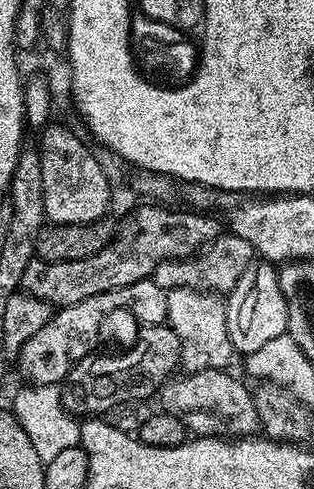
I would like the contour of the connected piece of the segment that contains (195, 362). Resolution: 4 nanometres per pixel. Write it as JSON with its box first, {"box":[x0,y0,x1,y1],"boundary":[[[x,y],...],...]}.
{"box":[166,287,236,373],"boundary":[[[188,287],[171,289],[167,292],[166,298],[166,324],[172,331],[176,331],[176,339],[180,339],[181,368],[186,373],[199,373],[205,369],[225,370],[229,366],[226,364],[236,357],[226,326],[225,300],[219,294]]]}

